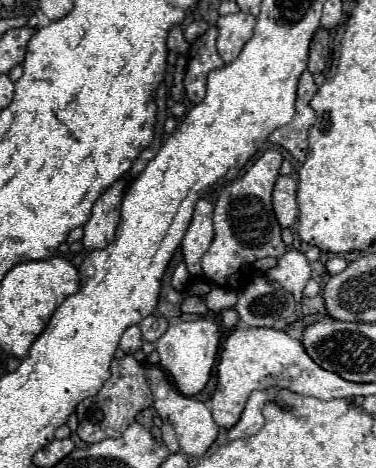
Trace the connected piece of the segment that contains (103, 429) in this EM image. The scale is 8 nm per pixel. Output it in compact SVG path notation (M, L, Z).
M126 355L122 359L112 361L112 375L102 385L102 389L88 399L82 399L76 405L76 417L78 417L78 437L84 443L98 443L110 437L120 437L126 427L134 421L136 413L140 409L146 409L152 405L152 393L144 375L144 365L138 363L132 355Z

